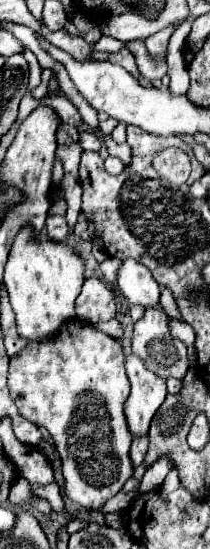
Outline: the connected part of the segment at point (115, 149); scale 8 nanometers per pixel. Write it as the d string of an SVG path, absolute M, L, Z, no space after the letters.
M105 136L105 140L107 140L107 146L109 146L109 154L111 154L111 156L117 156L117 158L123 160L125 164L131 162L131 146L129 146L129 144L115 144L115 142L111 140L111 136Z

